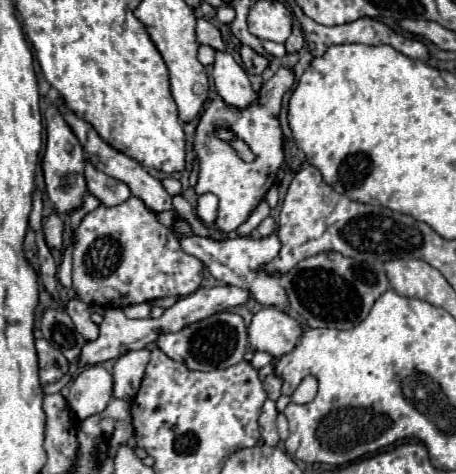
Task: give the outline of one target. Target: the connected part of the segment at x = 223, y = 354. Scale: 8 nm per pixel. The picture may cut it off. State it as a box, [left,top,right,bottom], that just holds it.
[156,311,248,371]

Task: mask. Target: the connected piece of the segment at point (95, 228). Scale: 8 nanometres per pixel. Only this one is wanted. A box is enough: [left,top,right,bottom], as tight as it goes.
[72,197,202,309]

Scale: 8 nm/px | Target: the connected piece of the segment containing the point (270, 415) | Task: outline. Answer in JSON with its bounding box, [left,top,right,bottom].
[260,399,280,447]

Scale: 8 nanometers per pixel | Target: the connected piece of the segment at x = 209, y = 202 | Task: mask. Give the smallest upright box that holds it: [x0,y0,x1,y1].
[196,193,218,225]

